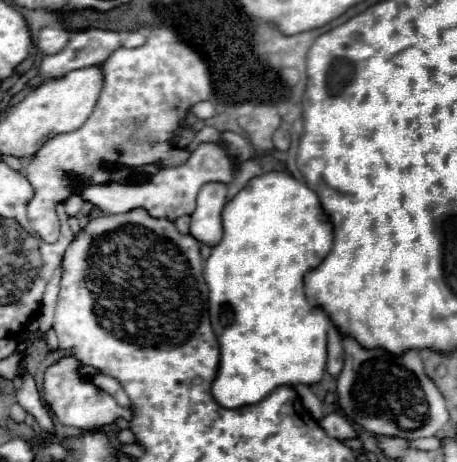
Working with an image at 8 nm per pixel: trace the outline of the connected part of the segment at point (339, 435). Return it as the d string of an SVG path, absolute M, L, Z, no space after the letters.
M329 414L321 420L321 428L331 436L331 438L337 438L337 440L343 440L343 438L353 438L355 436L355 428L341 416L341 414Z

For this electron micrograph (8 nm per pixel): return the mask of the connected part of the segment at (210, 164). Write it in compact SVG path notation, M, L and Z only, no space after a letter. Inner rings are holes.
M209 142L209 144L199 144L195 148L195 152L191 154L191 158L183 166L161 168L145 184L137 184L137 186L125 186L125 184L91 186L85 182L83 190L81 190L81 184L73 182L73 192L81 194L87 202L101 208L105 214L123 214L123 212L131 212L131 208L143 208L149 212L149 216L175 222L177 218L181 218L185 214L193 214L195 198L197 198L197 192L201 190L203 184L207 184L207 182L229 184L233 180L233 170L235 170L235 162L229 156L227 148L221 144Z

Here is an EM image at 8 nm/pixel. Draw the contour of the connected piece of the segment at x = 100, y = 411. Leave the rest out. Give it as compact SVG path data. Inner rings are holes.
M69 354L69 356L63 356L61 360L57 360L55 364L51 364L45 370L45 378L43 378L45 396L43 396L43 400L45 400L47 408L55 414L55 418L61 424L67 424L67 426L73 426L73 428L79 428L79 430L109 426L119 418L133 420L131 410L121 408L111 394L97 388L91 380L83 380L83 376L79 374L81 368L83 368L83 364L73 354Z

